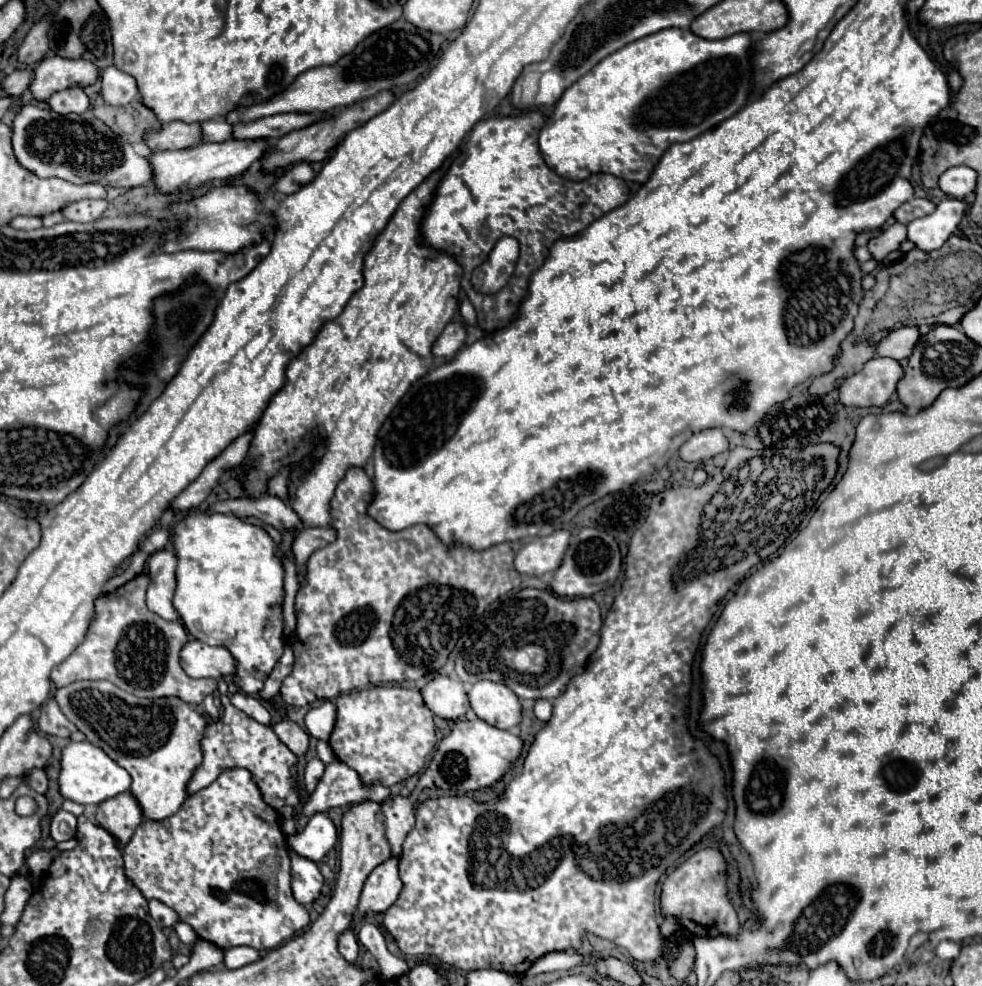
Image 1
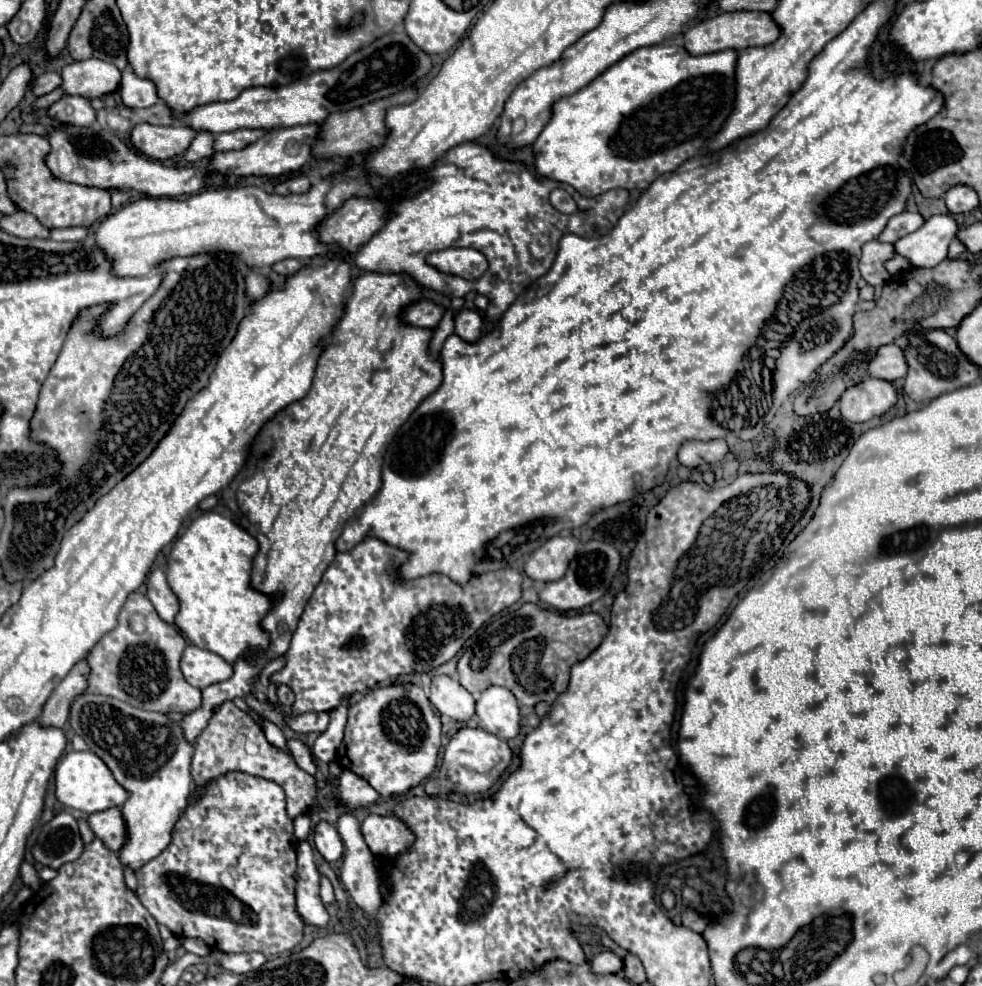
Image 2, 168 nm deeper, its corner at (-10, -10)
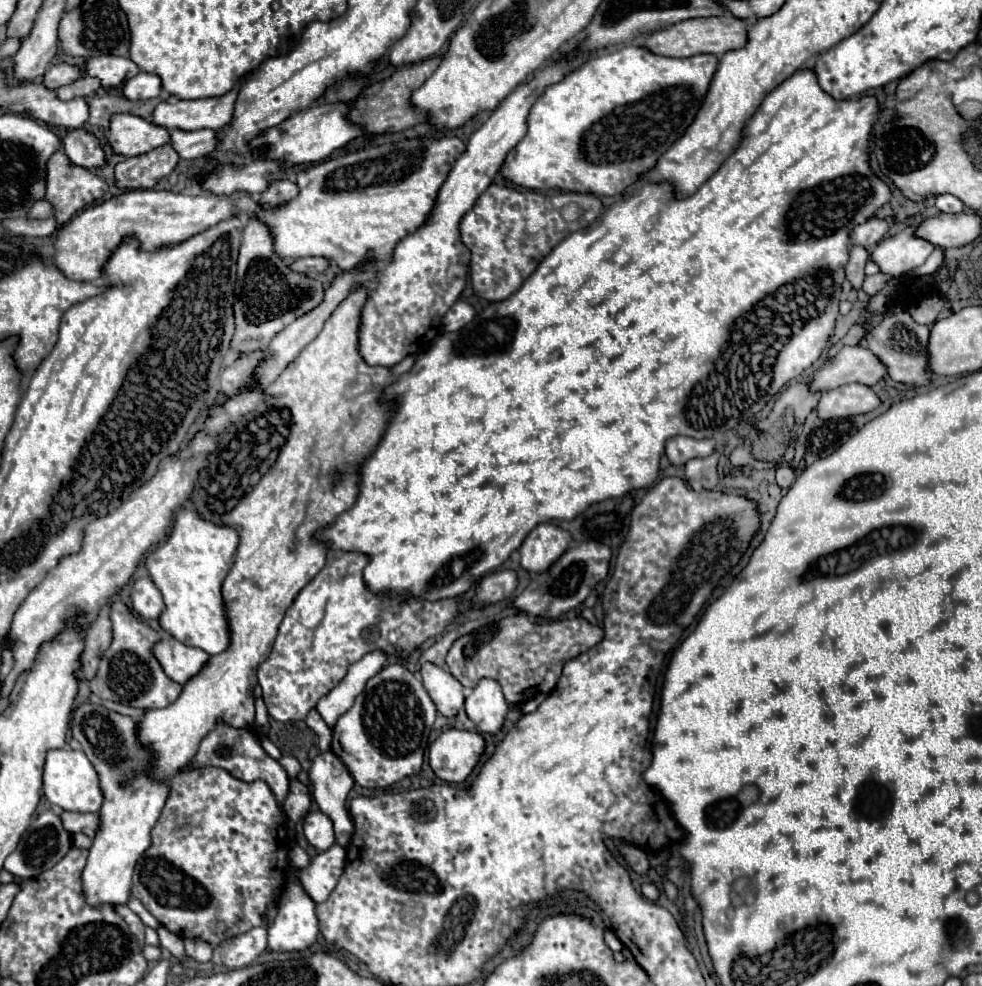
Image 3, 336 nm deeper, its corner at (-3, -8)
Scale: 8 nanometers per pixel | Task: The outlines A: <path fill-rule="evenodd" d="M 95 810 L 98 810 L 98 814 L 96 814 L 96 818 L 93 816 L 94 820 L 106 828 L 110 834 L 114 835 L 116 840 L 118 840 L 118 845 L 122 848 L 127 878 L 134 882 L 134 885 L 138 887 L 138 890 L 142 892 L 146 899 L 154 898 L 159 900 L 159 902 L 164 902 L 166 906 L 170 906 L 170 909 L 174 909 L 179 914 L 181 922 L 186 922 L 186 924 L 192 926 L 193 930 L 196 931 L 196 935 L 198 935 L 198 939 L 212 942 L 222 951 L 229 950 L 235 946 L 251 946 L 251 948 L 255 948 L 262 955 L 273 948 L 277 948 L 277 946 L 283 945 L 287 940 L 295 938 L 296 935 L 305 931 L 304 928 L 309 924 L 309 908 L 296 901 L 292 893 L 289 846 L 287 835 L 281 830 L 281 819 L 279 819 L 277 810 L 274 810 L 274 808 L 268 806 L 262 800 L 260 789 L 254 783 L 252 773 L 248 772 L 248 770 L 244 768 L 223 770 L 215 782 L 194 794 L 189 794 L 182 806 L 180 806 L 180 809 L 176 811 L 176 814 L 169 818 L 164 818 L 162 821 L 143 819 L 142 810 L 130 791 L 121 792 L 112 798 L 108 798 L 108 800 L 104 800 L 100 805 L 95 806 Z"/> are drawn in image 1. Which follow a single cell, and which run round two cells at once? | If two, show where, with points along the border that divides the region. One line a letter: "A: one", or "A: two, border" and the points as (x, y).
A: two, border (142, 818), (131, 837), (123, 846), (123, 849)

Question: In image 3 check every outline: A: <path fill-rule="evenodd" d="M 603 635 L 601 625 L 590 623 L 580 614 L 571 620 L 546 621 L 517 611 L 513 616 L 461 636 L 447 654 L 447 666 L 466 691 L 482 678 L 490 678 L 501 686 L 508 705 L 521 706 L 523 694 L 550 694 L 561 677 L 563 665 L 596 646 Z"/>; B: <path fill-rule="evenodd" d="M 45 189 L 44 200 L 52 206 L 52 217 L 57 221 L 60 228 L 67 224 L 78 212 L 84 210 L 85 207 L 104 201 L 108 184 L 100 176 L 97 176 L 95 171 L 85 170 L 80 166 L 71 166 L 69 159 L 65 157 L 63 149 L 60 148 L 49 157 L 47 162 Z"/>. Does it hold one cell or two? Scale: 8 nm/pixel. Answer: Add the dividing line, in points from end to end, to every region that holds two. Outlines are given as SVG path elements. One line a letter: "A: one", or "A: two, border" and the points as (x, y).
A: one
B: one

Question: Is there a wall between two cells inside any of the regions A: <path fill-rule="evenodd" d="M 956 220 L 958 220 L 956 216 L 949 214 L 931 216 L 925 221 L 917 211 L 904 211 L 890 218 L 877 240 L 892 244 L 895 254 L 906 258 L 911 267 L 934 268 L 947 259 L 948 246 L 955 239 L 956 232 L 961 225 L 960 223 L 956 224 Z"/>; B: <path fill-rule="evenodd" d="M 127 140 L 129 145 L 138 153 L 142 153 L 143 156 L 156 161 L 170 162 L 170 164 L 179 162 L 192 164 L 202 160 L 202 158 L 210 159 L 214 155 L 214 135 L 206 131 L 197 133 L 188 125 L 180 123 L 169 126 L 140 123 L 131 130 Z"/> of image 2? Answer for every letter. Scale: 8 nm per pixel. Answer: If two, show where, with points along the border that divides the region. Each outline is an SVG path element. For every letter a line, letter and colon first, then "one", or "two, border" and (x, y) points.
A: two, border (925, 221), (915, 230), (902, 235), (893, 245)
B: two, border (197, 133), (185, 150), (181, 154), (175, 155), (170, 161)

